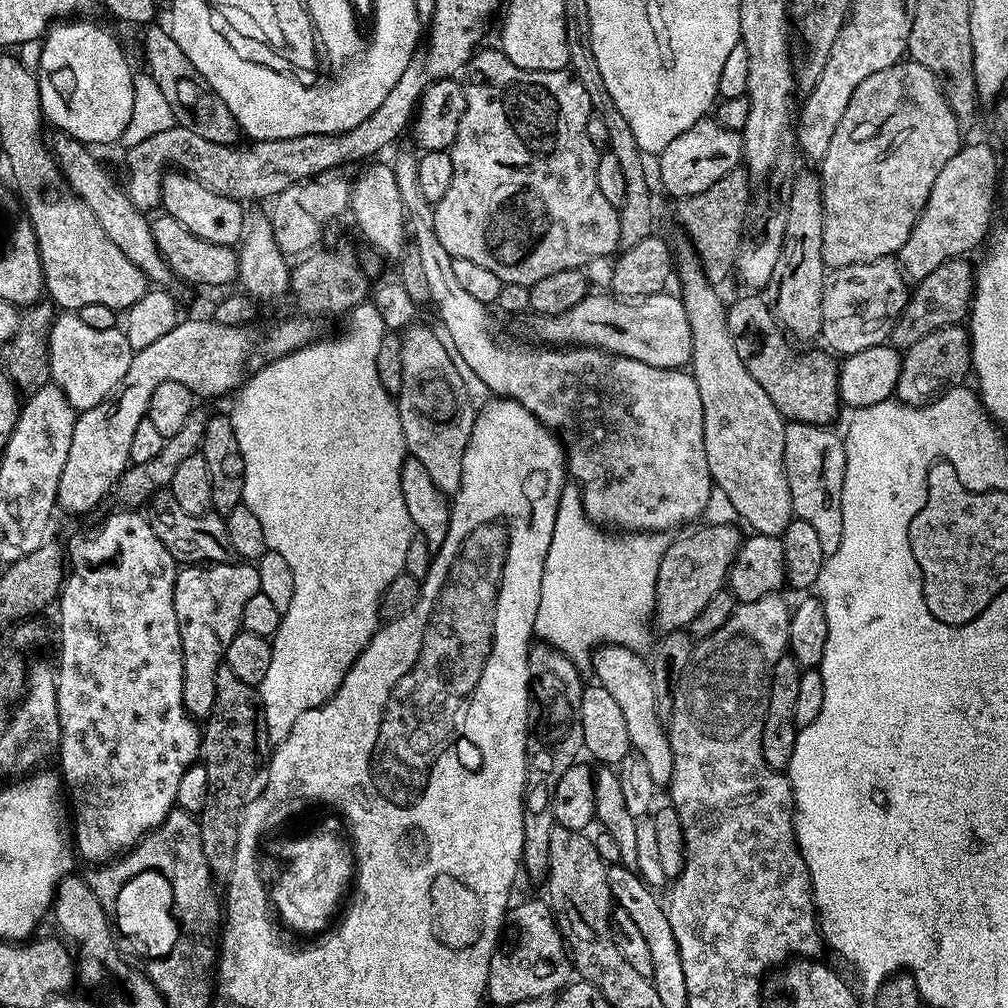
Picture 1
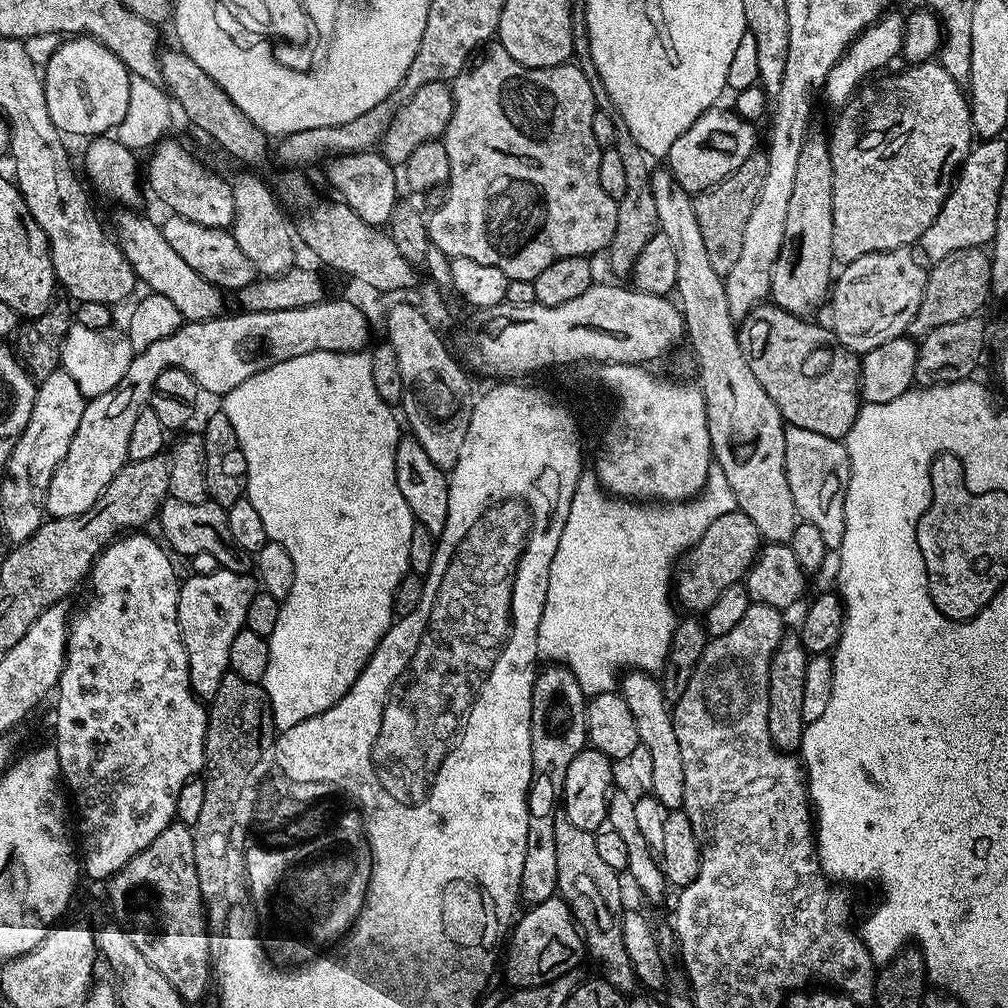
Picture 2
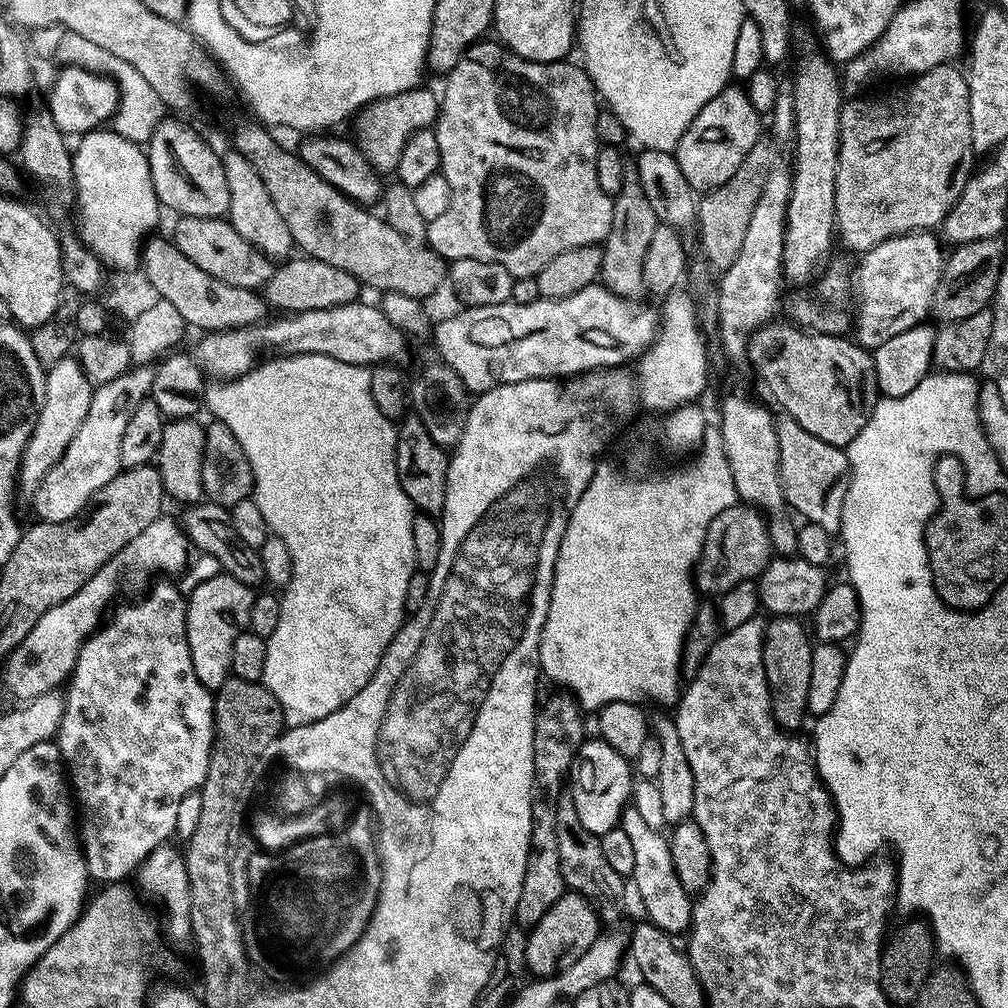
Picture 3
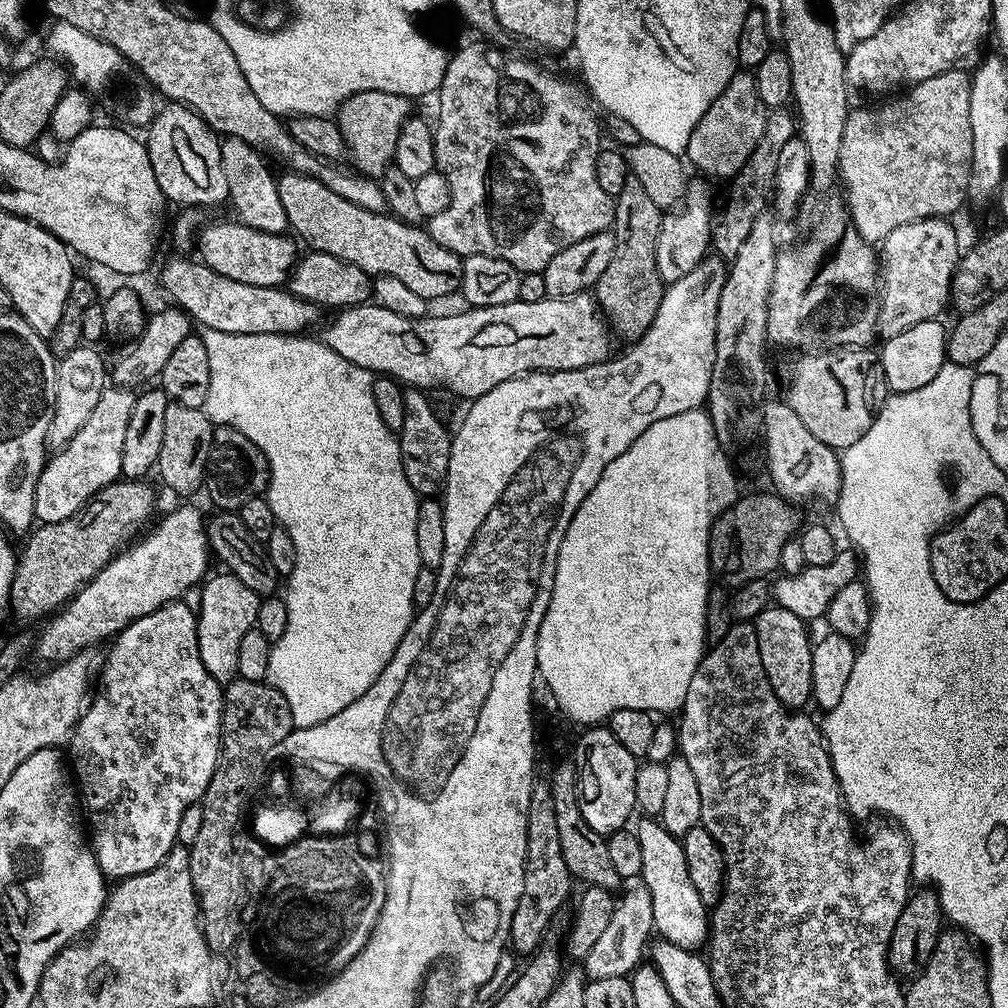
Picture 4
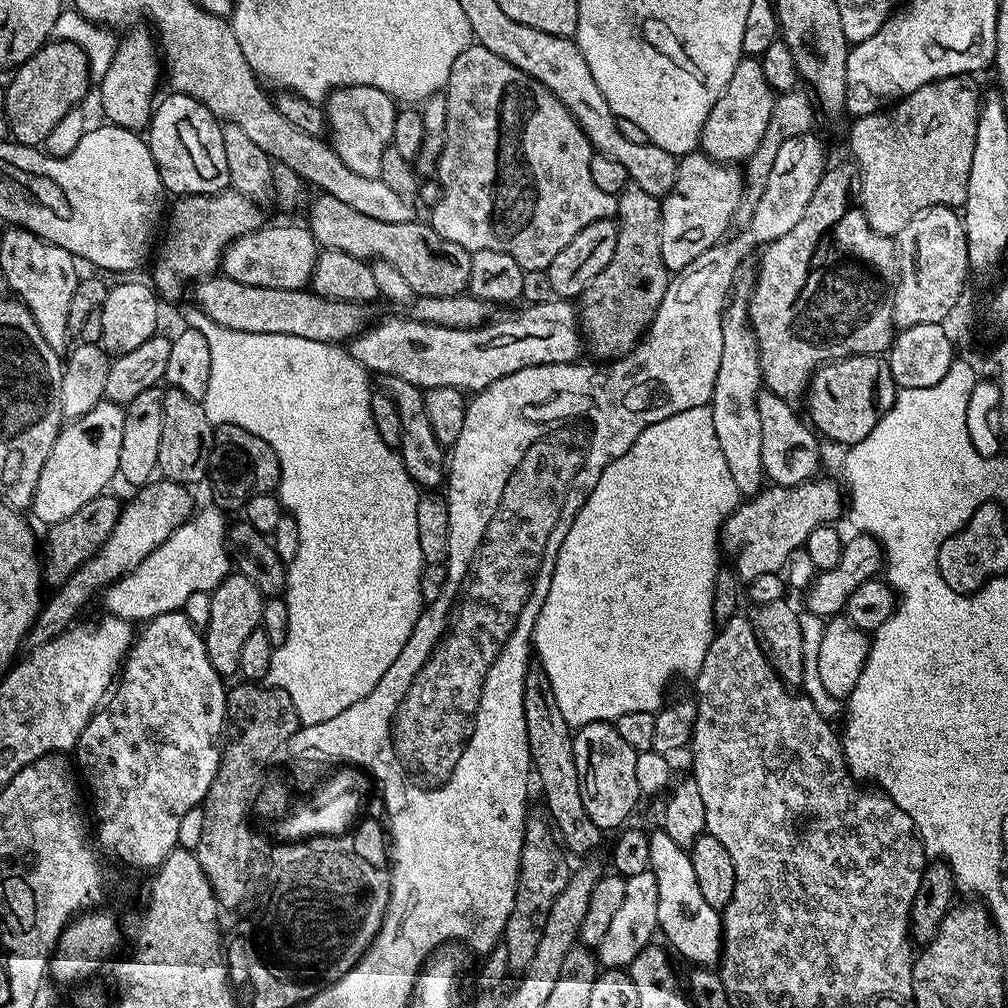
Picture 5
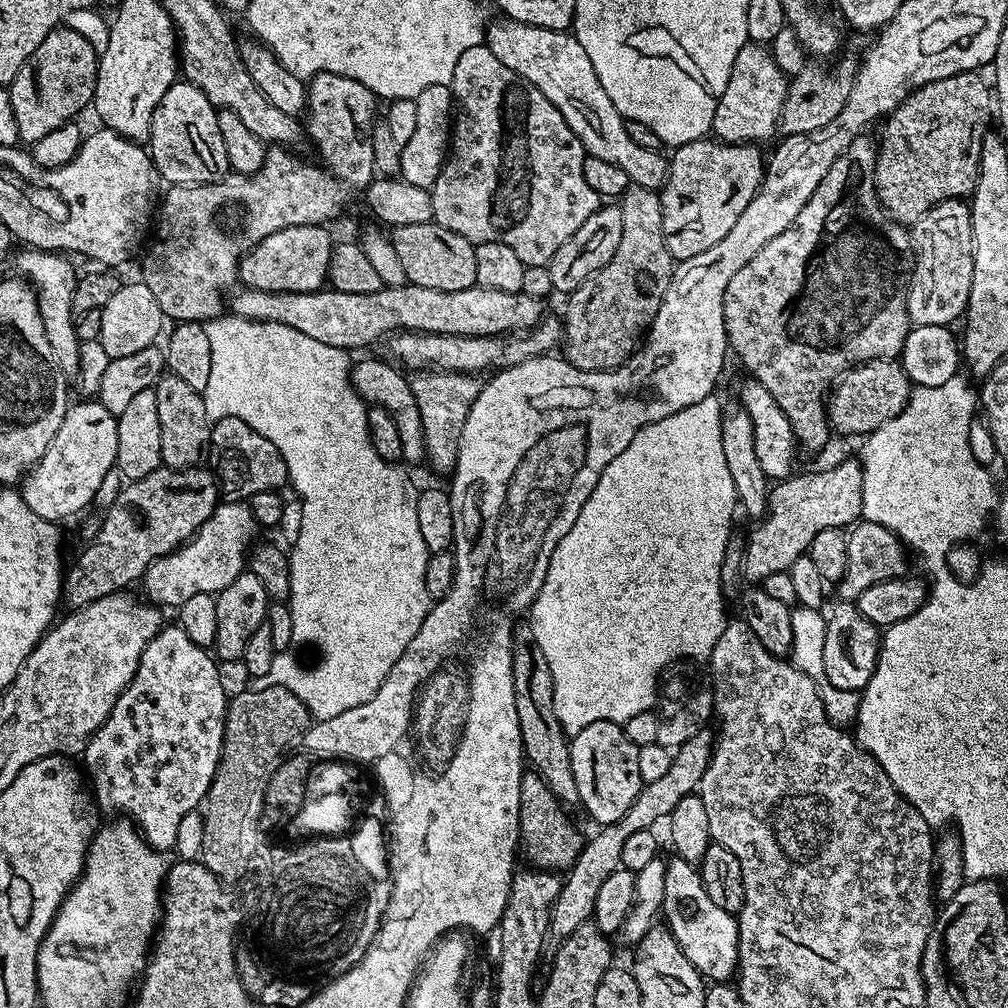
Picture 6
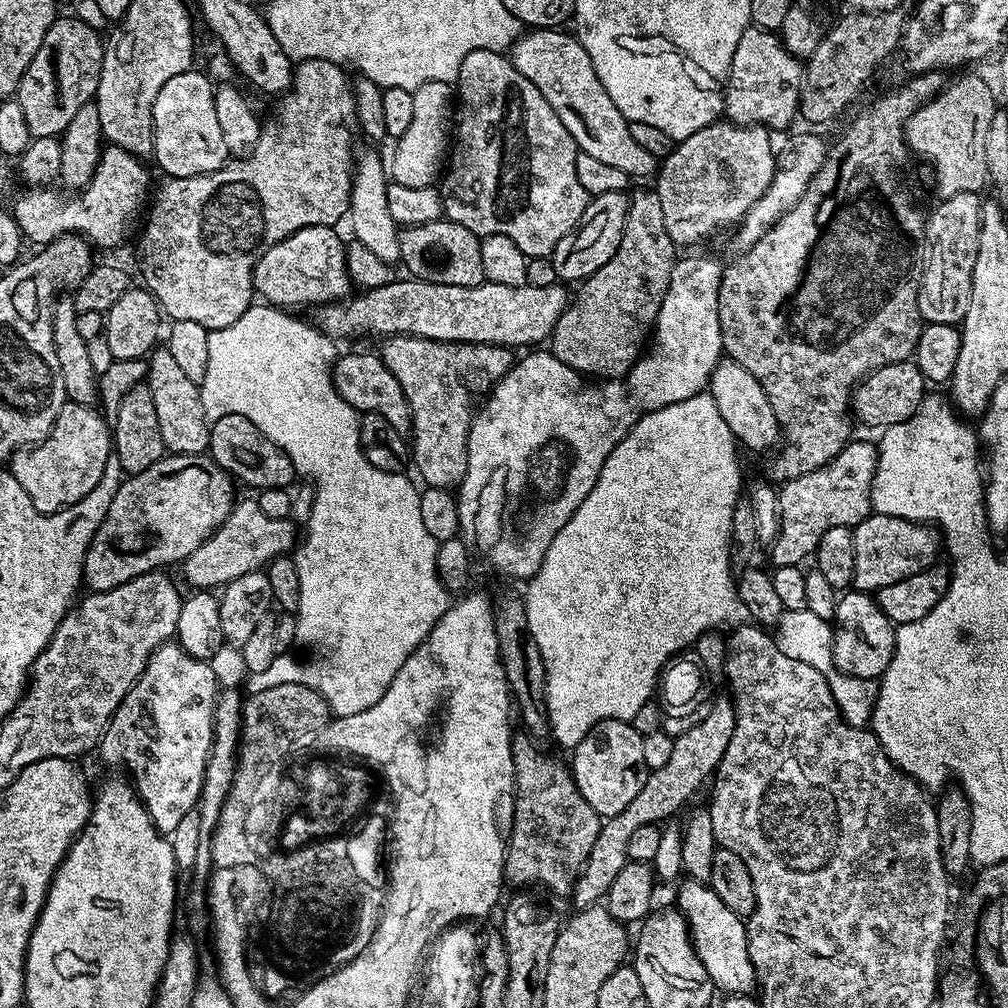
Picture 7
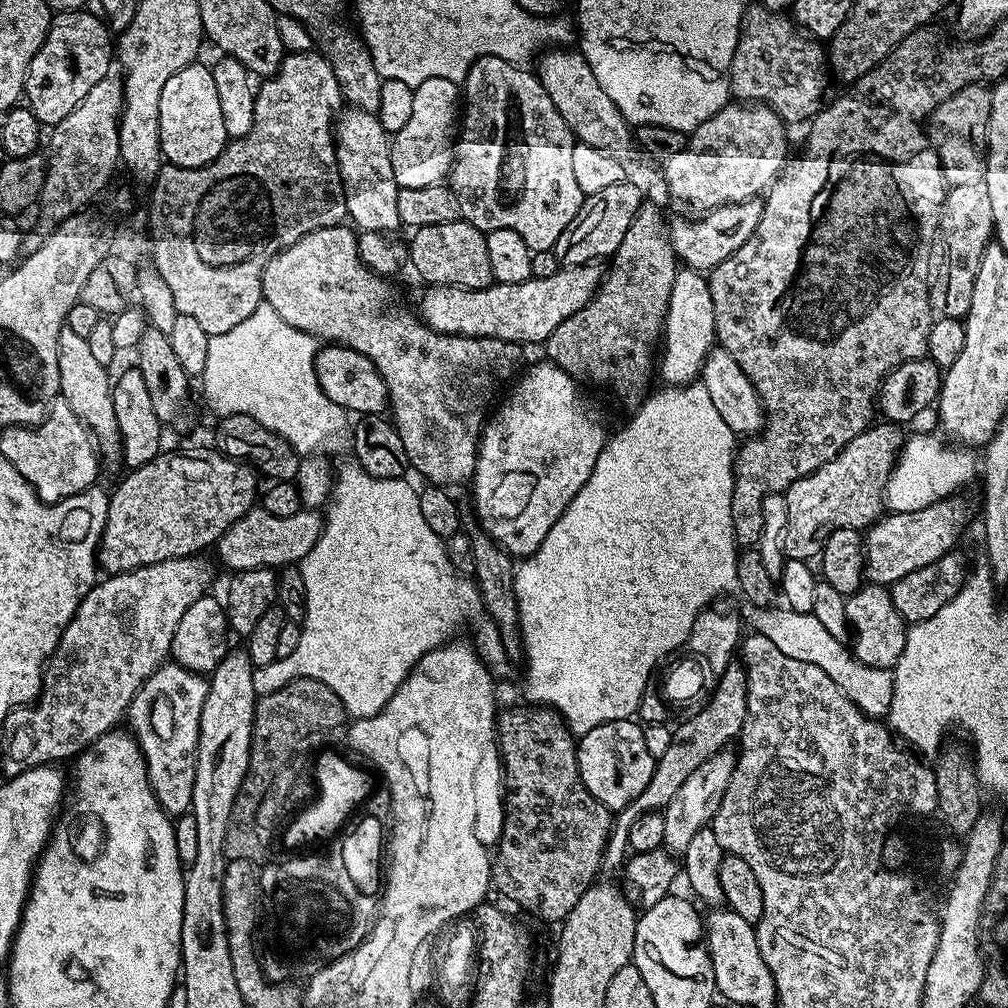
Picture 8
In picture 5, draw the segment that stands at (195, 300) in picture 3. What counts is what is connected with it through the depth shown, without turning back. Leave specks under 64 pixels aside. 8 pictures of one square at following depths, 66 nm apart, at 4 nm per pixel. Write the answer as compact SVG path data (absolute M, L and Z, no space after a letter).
M213 274L199 281L195 288L195 305L199 311L219 325L243 333L290 334L310 341L340 344L363 332L373 319L372 308L367 303L322 298L304 288L278 290L270 286L250 286L246 282L234 282L234 278L223 274Z

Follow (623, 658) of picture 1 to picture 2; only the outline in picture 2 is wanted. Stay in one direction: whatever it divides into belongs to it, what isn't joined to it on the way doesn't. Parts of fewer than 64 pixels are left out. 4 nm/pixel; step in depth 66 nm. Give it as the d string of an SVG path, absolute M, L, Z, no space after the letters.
M628 670L623 673L618 691L623 696L638 730L638 738L648 750L651 761L651 795L656 798L664 810L676 810L684 802L684 779L682 778L682 754L678 751L678 734L674 734L674 722L670 704L664 701L661 681L655 675Z

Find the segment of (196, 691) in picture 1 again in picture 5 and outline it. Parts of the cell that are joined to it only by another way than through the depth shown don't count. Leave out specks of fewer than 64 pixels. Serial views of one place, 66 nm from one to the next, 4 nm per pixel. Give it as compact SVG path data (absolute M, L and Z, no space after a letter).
M229 574L229 576L212 591L209 600L210 620L207 628L203 629L202 635L204 645L208 651L208 657L210 658L210 666L214 666L214 670L221 678L229 678L228 676L232 675L235 677L240 671L238 662L242 655L242 646L246 643L246 638L250 638L250 634L254 634L254 630L260 627L265 597L261 596L258 586L254 586L254 582L250 582L250 578L239 574Z

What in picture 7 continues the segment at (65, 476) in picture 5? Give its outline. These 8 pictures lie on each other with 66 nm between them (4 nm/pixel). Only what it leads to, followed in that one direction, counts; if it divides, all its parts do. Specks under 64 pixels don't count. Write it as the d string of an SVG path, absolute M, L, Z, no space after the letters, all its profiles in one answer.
M66 402L46 439L12 453L10 470L34 502L34 510L60 512L98 486L113 452L109 421L91 404Z

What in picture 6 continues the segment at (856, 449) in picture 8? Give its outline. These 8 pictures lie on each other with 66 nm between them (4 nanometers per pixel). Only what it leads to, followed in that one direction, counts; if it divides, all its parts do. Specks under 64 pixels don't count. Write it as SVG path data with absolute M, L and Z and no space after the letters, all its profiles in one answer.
M856 458L844 460L833 468L824 468L821 472L808 472L805 476L793 474L786 480L773 483L768 494L768 507L757 523L760 525L749 534L748 545L744 548L745 574L752 582L761 582L770 574L787 573L795 565L796 559L807 553L808 547L814 542L814 534L831 528L847 529L861 519L861 506L862 468Z

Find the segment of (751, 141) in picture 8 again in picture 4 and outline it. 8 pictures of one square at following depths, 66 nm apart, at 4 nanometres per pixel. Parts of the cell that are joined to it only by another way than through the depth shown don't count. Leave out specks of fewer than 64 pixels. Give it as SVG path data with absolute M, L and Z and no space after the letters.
M704 178L689 179L688 193L683 198L682 207L661 219L656 262L658 274L665 285L678 282L678 278L686 278L686 274L690 274L690 270L694 270L694 266L698 266L698 262L709 255L714 207L712 208L712 192L707 183L709 181Z

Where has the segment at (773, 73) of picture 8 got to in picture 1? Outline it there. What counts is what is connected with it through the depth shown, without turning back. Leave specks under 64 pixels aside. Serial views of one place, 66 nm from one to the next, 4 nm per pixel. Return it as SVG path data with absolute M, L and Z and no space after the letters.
M705 118L690 126L690 130L678 134L678 138L658 154L660 180L665 190L675 198L702 194L702 190L710 190L718 178L730 174L730 170L741 163L743 154L741 133L722 126L715 118Z

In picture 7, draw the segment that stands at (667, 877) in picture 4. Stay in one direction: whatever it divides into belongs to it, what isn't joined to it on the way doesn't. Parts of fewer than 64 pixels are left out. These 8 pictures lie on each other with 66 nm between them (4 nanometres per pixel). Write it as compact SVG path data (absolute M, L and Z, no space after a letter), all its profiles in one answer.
M688 878L680 886L680 897L674 904L688 921L688 931L692 933L692 945L702 966L706 966L706 974L710 974L713 985L719 991L721 988L721 993L724 994L751 993L757 987L757 982L754 962L750 962L745 921L738 914L734 914L734 910L730 910L726 902L722 902L707 883Z

